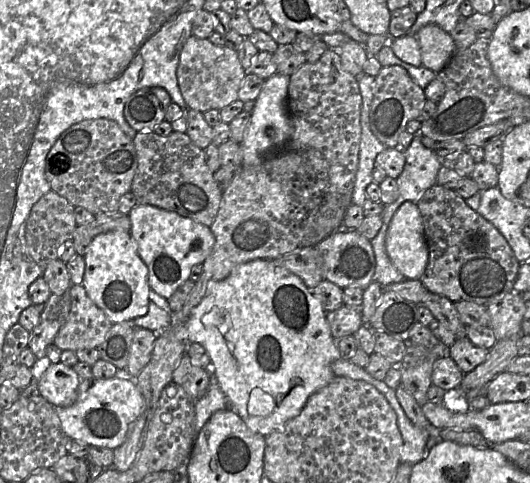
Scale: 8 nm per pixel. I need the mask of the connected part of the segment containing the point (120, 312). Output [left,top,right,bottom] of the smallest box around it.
[82,230,150,324]

